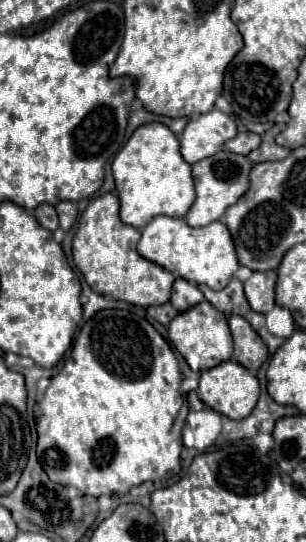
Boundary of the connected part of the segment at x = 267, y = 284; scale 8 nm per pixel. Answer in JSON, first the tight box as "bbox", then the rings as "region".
{"bbox":[245,272,277,312],"region":[[[253,272],[253,276],[245,282],[245,296],[255,312],[269,312],[275,306],[275,282],[277,272]]]}

